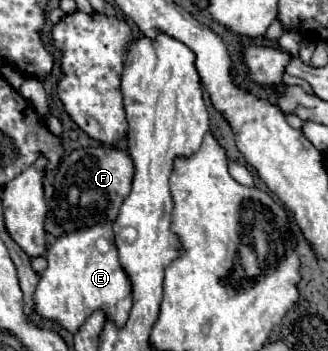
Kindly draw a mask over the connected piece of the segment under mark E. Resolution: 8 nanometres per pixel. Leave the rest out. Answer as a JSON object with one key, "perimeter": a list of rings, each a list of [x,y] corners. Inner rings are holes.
{"perimeter":[[[97,226],[97,228],[83,228],[81,232],[73,232],[69,236],[57,238],[47,248],[47,262],[49,266],[39,278],[37,290],[33,294],[35,312],[51,322],[59,322],[65,330],[75,334],[83,322],[97,310],[105,314],[109,322],[117,328],[123,328],[131,308],[131,284],[125,276],[123,268],[119,266],[117,248],[111,240],[111,250],[101,254],[95,248],[95,242],[103,236],[111,238],[111,226]]]}

